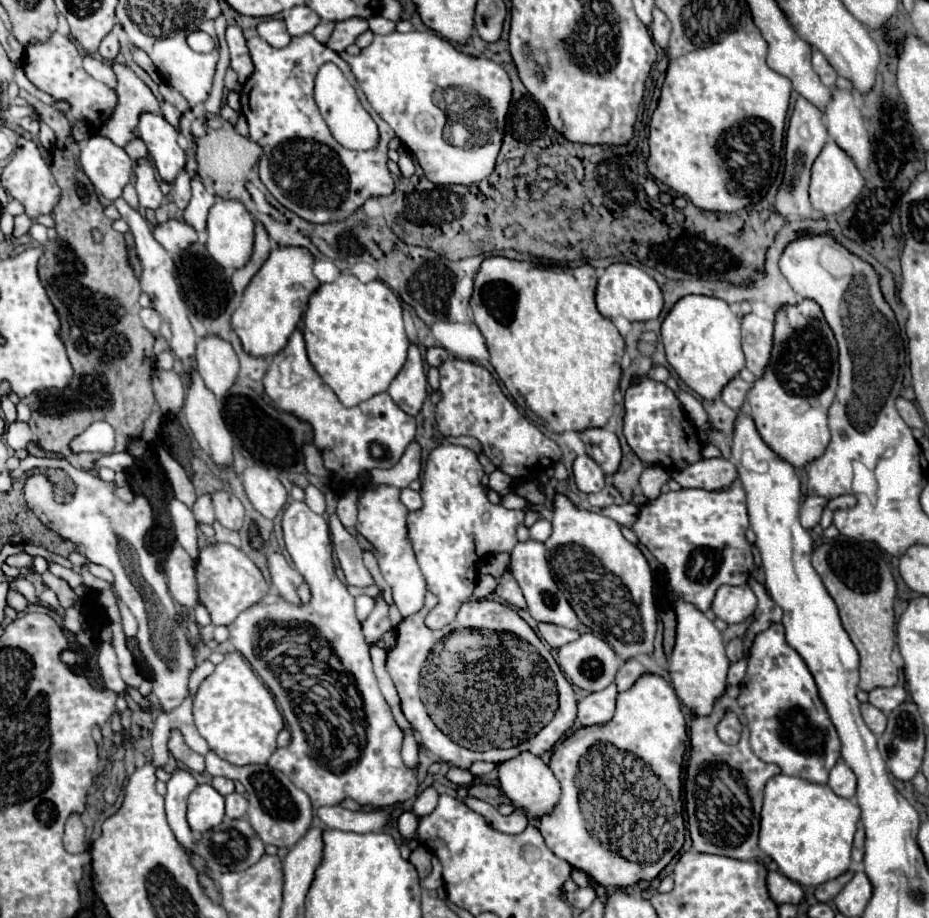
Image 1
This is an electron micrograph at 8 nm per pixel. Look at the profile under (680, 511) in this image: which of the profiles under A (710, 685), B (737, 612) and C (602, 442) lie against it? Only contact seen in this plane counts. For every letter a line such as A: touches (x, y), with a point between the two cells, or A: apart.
A: touches (691, 603)
B: touches (722, 585)
C: apart

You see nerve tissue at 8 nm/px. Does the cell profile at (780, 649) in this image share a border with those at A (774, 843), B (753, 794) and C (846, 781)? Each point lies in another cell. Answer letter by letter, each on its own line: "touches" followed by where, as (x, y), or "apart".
A: touches (803, 778)
B: touches (749, 742)
C: touches (831, 769)

